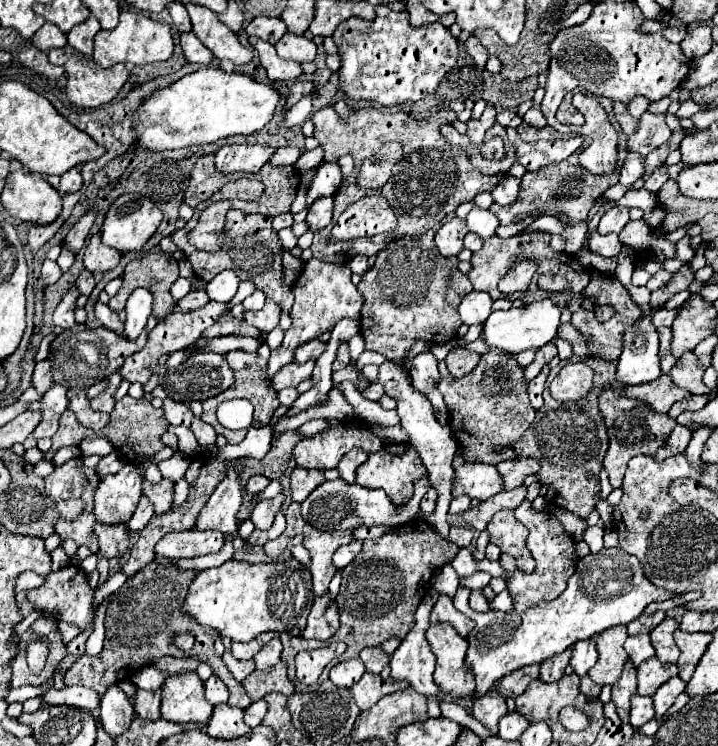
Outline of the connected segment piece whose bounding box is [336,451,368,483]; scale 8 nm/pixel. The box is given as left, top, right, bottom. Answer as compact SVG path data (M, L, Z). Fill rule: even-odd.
M348 451L340 463L338 463L338 471L340 471L340 477L346 481L346 483L354 483L356 481L356 469L358 465L362 465L364 461L368 459L368 453L366 451Z

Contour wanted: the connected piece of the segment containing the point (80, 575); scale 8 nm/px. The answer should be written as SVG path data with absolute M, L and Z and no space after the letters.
M70 565L52 571L44 585L36 589L28 589L28 603L34 611L38 611L42 617L54 617L56 621L70 623L78 629L88 629L94 617L94 587L88 583L88 575L80 567L72 567L74 575L70 577Z

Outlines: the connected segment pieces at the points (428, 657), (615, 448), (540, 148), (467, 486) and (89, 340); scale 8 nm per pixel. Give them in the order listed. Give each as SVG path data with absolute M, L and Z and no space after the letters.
M430 588L428 595L430 595L428 596L428 601L421 602L416 610L416 625L414 625L414 629L404 637L404 641L400 643L400 647L392 653L392 659L390 659L390 669L392 669L392 673L390 673L390 677L392 677L394 681L406 679L414 691L418 691L418 693L422 693L422 695L426 695L426 697L430 699L427 710L428 716L440 717L440 707L438 707L438 703L434 703L434 697L438 697L438 685L436 685L434 679L432 679L434 665L436 665L436 657L434 657L434 653L432 653L428 641L424 639L426 627L430 625L430 621L428 621L430 612L438 599L437 591Z
M610 387L610 389L604 389L598 397L600 411L604 415L604 423L608 427L608 437L610 437L610 447L608 447L606 459L603 461L603 468L608 473L608 479L610 479L613 489L621 488L628 461L634 455L658 451L666 443L670 431L676 427L674 419L670 419L668 415L658 415L656 411L650 411L650 407L646 407L638 399L626 399L622 395L622 391L624 389Z
M506 129L506 141L516 149L516 159L520 165L524 165L528 171L540 169L550 163L560 163L568 159L578 147L582 145L582 137L570 137L570 139L554 139L554 141L536 141L536 143L524 143L514 129Z
M464 463L456 467L456 477L452 485L452 497L468 495L472 499L486 501L500 493L502 477L494 471L494 465L486 463Z
M76 323L70 329L62 329L54 341L52 341L52 355L48 357L52 365L52 379L58 385L74 389L88 389L102 379L110 377L114 371L122 367L126 357L140 351L146 344L147 333L144 331L134 341L126 341L122 335L116 335L114 331L108 331L106 327L94 327L90 329L84 323Z

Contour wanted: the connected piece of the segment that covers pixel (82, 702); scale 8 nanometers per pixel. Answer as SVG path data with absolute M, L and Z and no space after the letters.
M52 687L40 695L40 701L42 705L72 705L78 709L94 711L100 703L100 697L96 695L96 691L90 691L86 687L64 687L60 691Z

